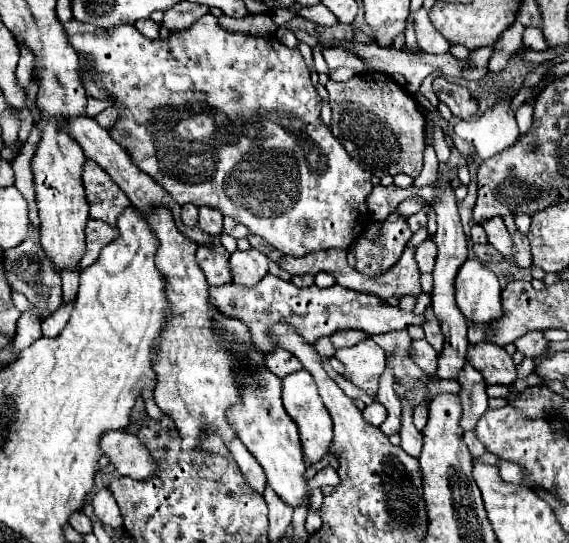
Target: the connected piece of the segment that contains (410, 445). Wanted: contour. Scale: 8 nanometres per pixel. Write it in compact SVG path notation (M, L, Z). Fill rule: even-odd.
M401 398L401 404L403 404L403 416L401 416L401 430L399 430L399 436L401 436L401 448L417 458L417 454L421 452L421 442L423 442L423 436L421 432L415 428L413 424L413 408L407 406L407 400Z

